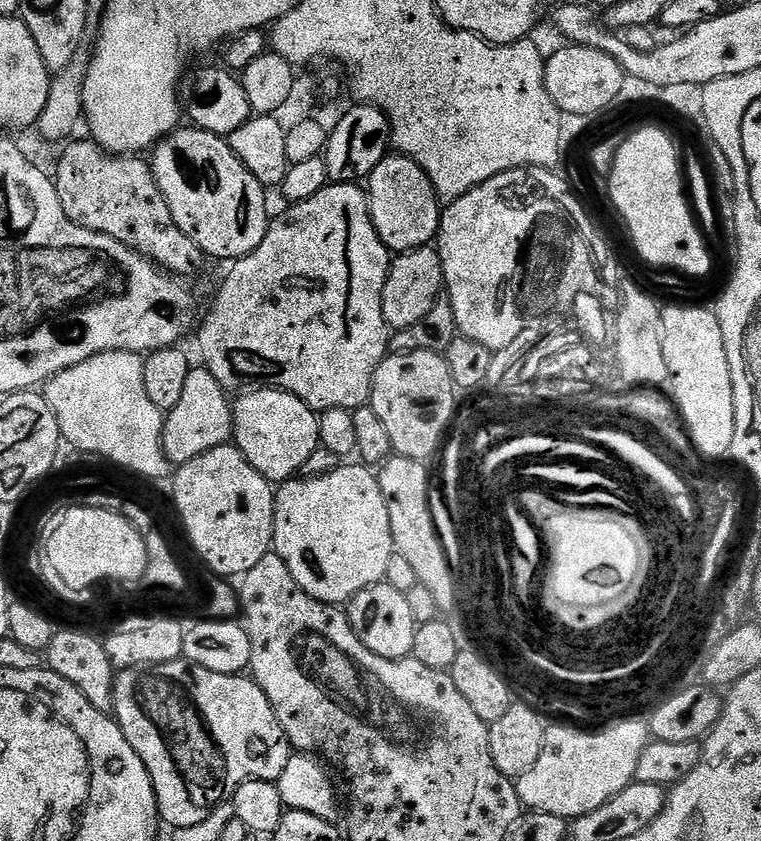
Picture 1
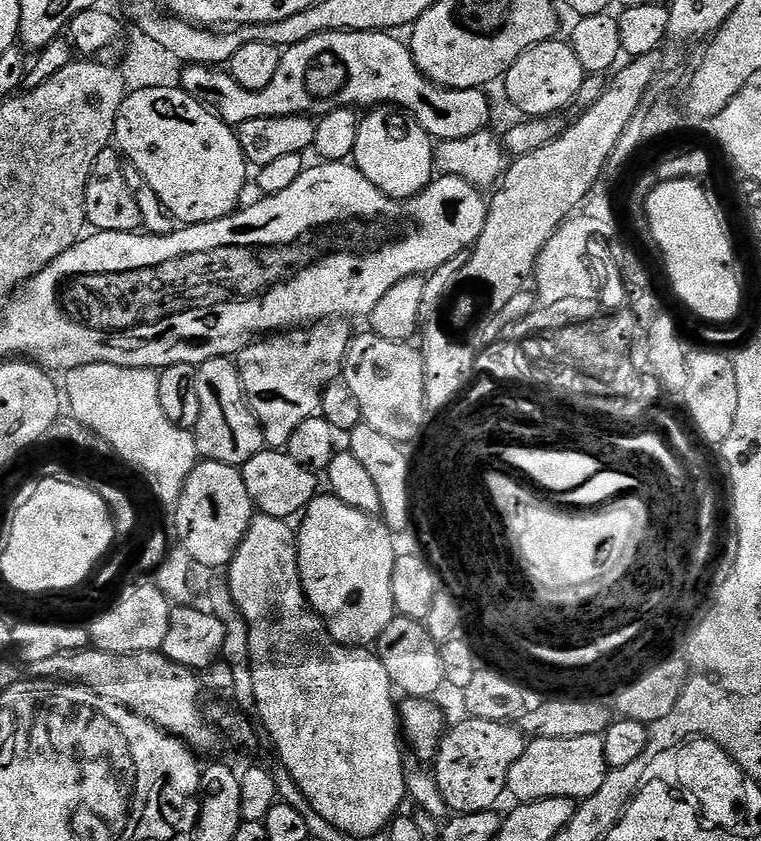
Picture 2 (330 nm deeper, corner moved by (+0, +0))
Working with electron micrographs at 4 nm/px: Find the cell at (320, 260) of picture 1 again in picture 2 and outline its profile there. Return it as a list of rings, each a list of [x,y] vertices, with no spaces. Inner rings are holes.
[[[340,318],[317,322],[311,326],[297,326],[267,338],[257,339],[248,345],[238,356],[240,377],[244,383],[244,392],[248,395],[248,405],[255,412],[260,428],[264,432],[264,442],[269,449],[287,449],[290,438],[306,418],[317,415],[324,391],[341,379],[346,364],[354,333],[351,323]]]

